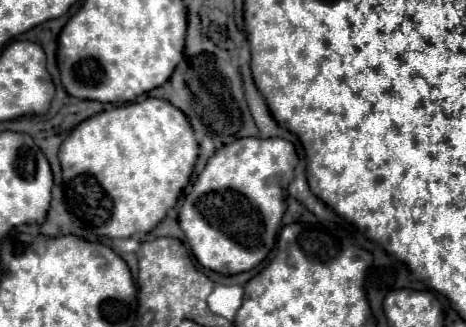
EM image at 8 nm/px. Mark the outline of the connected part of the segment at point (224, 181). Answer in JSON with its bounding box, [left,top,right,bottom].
[178,137,298,275]

